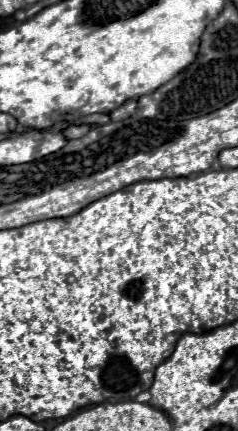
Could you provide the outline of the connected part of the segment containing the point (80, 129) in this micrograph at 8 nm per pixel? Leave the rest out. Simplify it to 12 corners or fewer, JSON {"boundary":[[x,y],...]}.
{"boundary":[[69,124],[65,136],[81,138],[91,130],[89,124]]}

